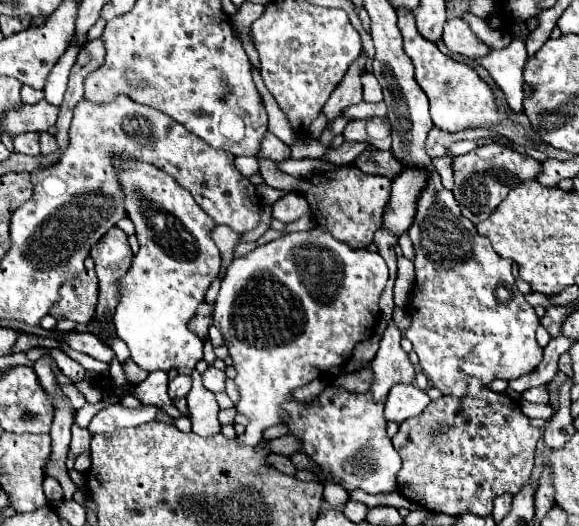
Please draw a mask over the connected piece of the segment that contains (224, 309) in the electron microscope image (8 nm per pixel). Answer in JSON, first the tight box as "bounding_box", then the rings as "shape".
{"bounding_box":[214,226,388,446],"shape":[[[324,226],[284,234],[282,238],[232,260],[214,302],[214,326],[222,332],[238,372],[236,384],[240,402],[236,410],[250,418],[246,432],[240,436],[240,444],[256,446],[262,440],[262,430],[284,418],[280,404],[292,400],[290,392],[294,388],[318,378],[322,370],[342,366],[354,346],[374,334],[378,322],[378,298],[384,292],[386,282],[388,266],[378,252],[350,248],[344,242],[338,242]]]}

